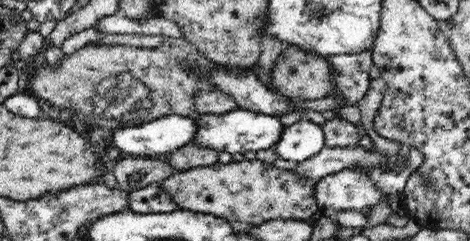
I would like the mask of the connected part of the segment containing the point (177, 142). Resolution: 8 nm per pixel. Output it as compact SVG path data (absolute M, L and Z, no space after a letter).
M164 116L141 126L113 128L111 142L115 148L137 157L165 157L195 136L195 116Z

